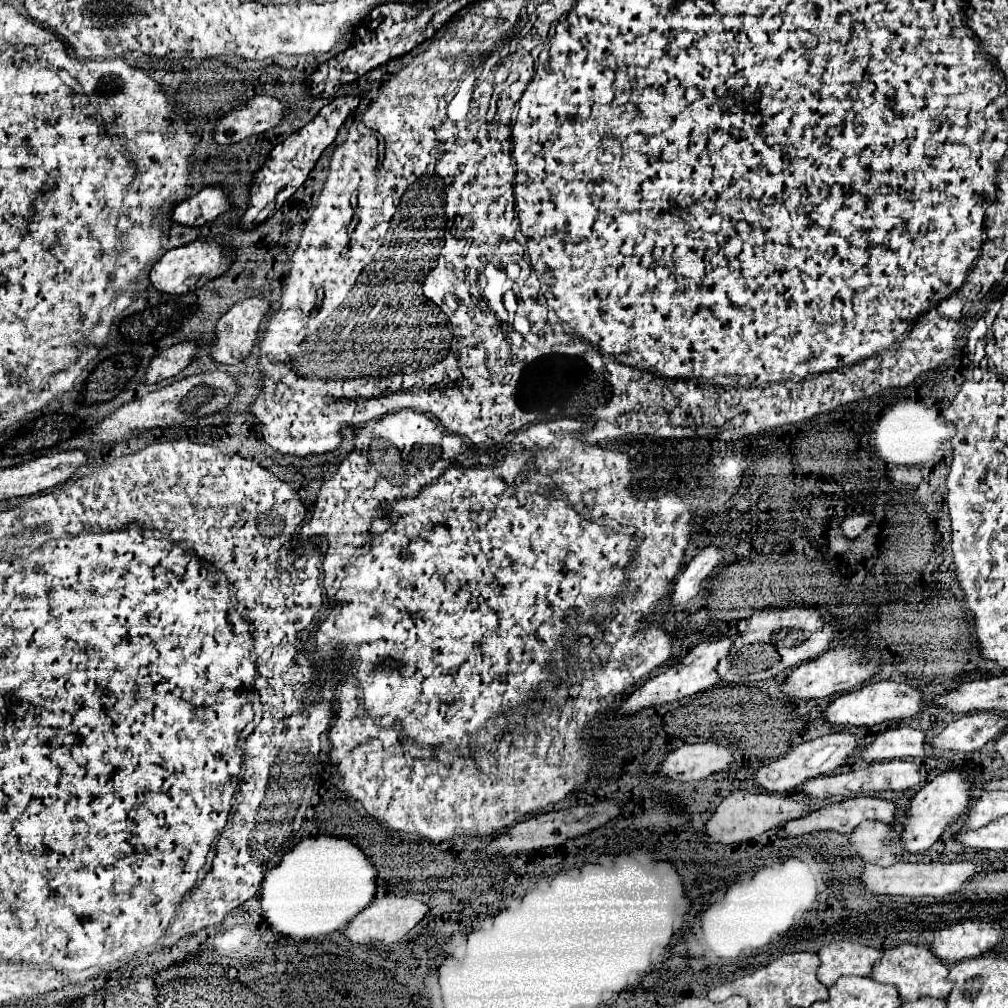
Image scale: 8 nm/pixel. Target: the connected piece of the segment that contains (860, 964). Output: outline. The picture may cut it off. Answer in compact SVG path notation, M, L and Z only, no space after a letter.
M833 942L819 950L819 980L829 988L841 976L871 976L873 966L883 954L859 942Z

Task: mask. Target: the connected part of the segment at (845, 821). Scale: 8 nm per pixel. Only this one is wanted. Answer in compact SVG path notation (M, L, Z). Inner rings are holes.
M855 796L849 800L841 800L841 802L829 802L827 806L821 806L819 810L809 812L807 816L795 818L791 822L787 822L781 830L779 836L781 838L795 838L795 836L803 836L803 834L811 834L811 832L821 832L821 830L829 830L829 832L839 832L839 834L849 834L851 830L855 830L855 826L859 826L865 820L873 820L873 822L895 822L897 818L897 810L895 804L881 800L881 798L871 798L871 796Z

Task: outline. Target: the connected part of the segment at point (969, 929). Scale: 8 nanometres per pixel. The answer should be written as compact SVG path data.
M957 922L939 932L931 944L931 952L947 962L955 964L965 958L977 958L1003 940L1003 930L989 922Z

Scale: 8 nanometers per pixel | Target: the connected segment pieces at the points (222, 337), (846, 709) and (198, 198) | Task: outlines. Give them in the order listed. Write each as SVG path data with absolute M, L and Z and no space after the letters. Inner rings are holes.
M245 298L231 306L215 326L211 358L219 364L239 364L249 356L267 310L269 302L265 298Z
M877 682L877 684L867 684L855 692L841 694L835 698L823 712L823 718L829 726L875 726L881 724L883 720L899 720L899 718L909 718L921 712L921 692L907 686L907 684L897 684L897 682Z
M209 186L199 194L173 206L171 220L179 226L203 226L209 220L215 220L219 214L231 210L231 204L221 188Z

